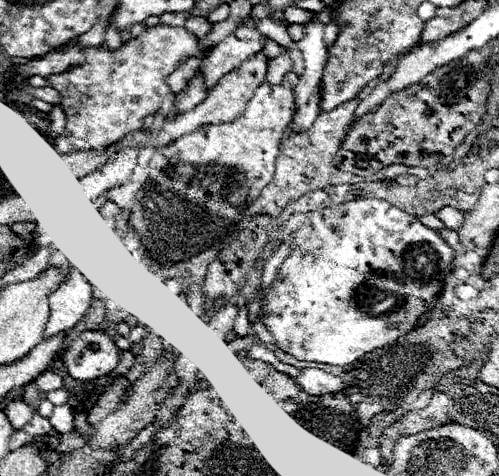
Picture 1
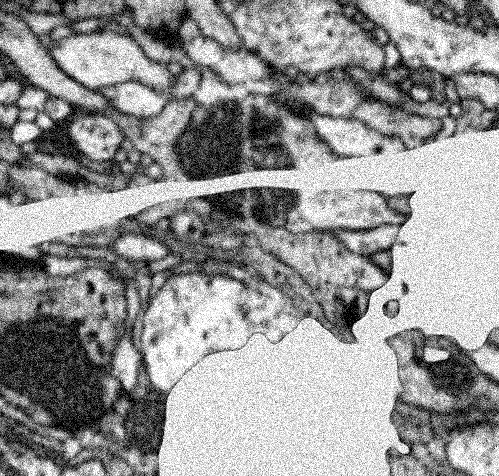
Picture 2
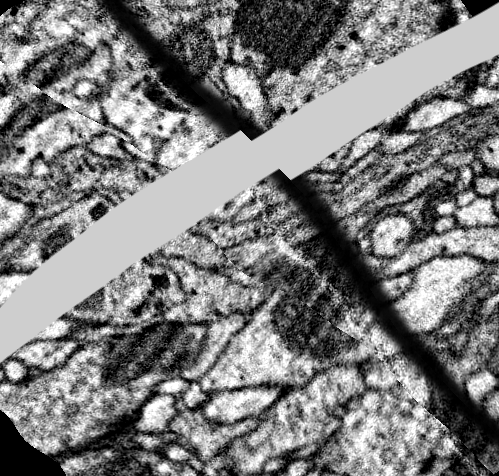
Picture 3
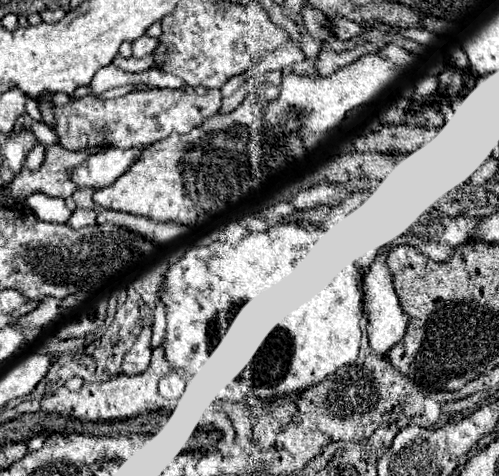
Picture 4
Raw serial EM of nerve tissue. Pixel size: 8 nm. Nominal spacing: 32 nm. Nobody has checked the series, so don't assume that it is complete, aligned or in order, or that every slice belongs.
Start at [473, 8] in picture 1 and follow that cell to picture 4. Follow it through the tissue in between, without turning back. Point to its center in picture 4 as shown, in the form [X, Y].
[8, 305]

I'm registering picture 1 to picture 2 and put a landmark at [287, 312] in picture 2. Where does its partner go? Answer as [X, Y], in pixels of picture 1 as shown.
[335, 218]

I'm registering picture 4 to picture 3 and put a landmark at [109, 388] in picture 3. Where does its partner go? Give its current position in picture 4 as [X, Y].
[32, 251]

